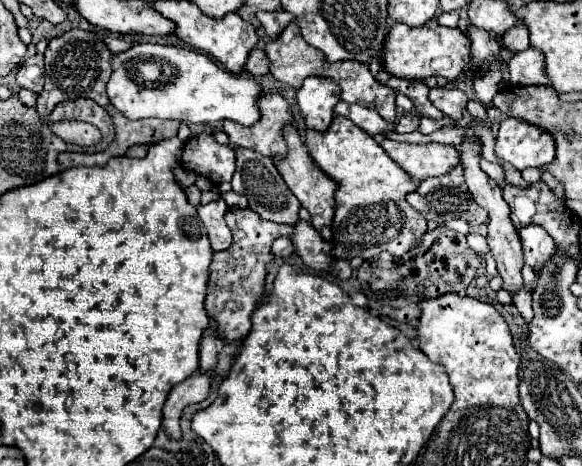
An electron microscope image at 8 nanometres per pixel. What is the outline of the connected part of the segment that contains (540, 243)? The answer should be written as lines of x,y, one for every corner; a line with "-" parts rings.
526,226
526,230
518,230
518,236
524,250
524,262
534,270
538,270
556,250
554,240
540,226

